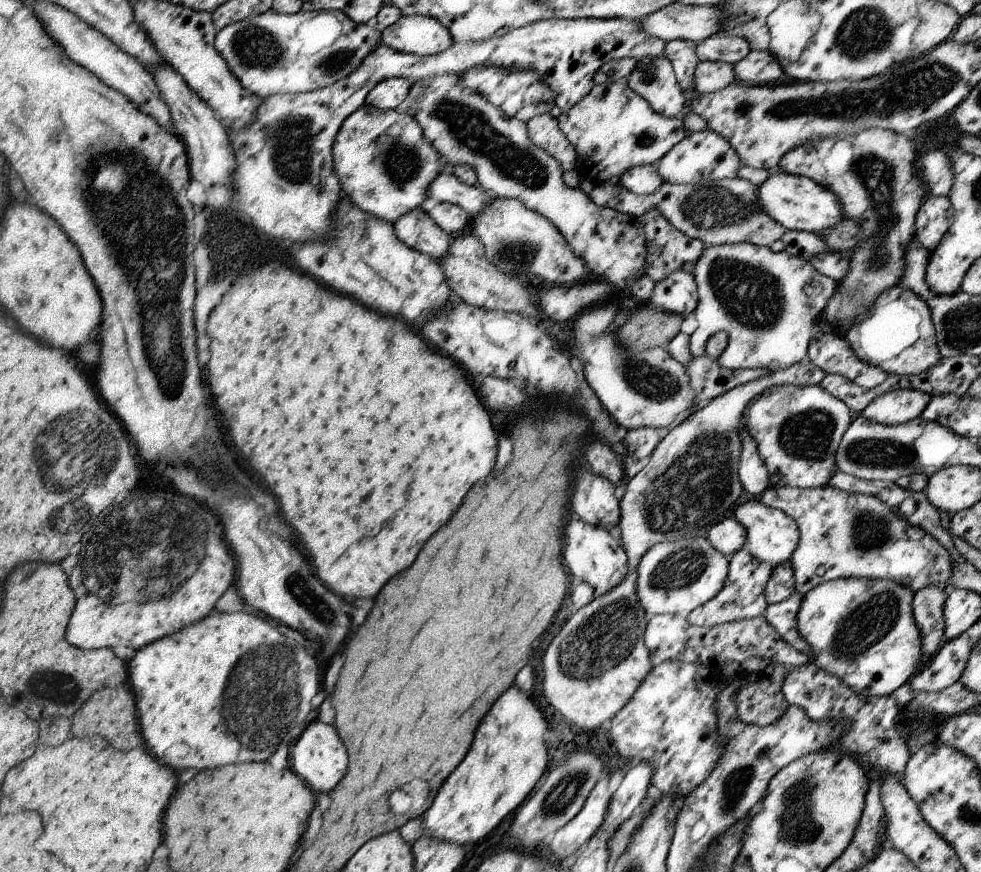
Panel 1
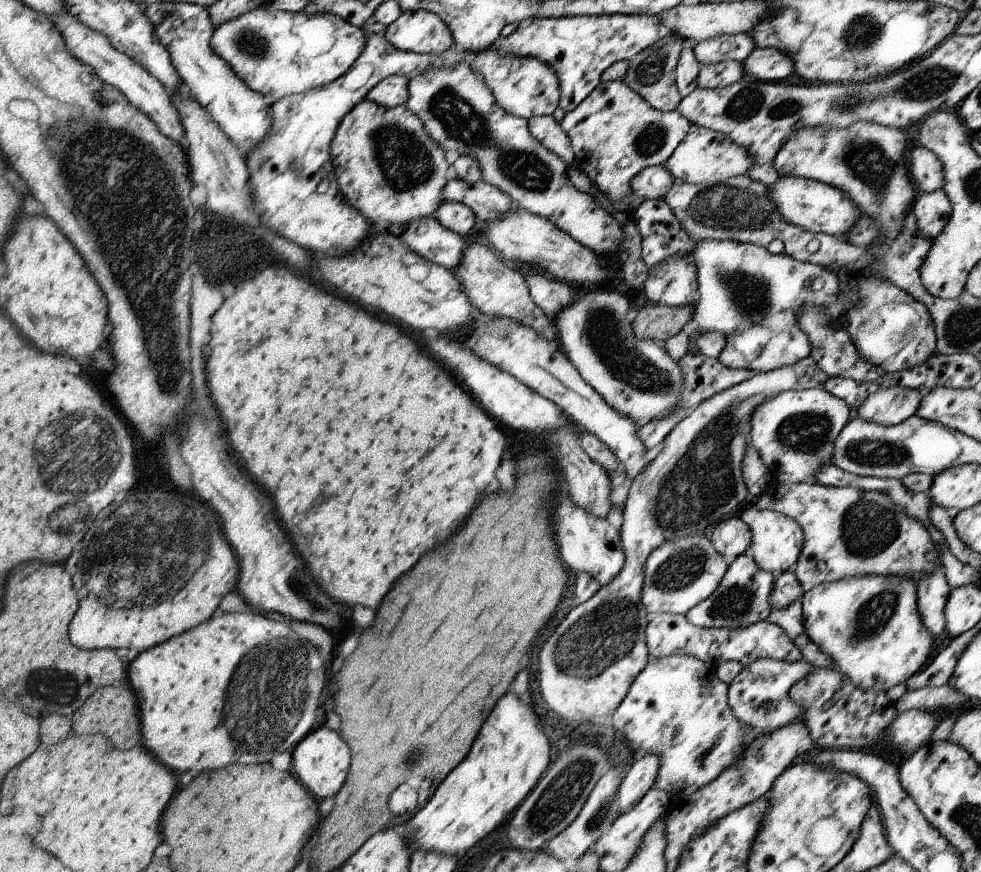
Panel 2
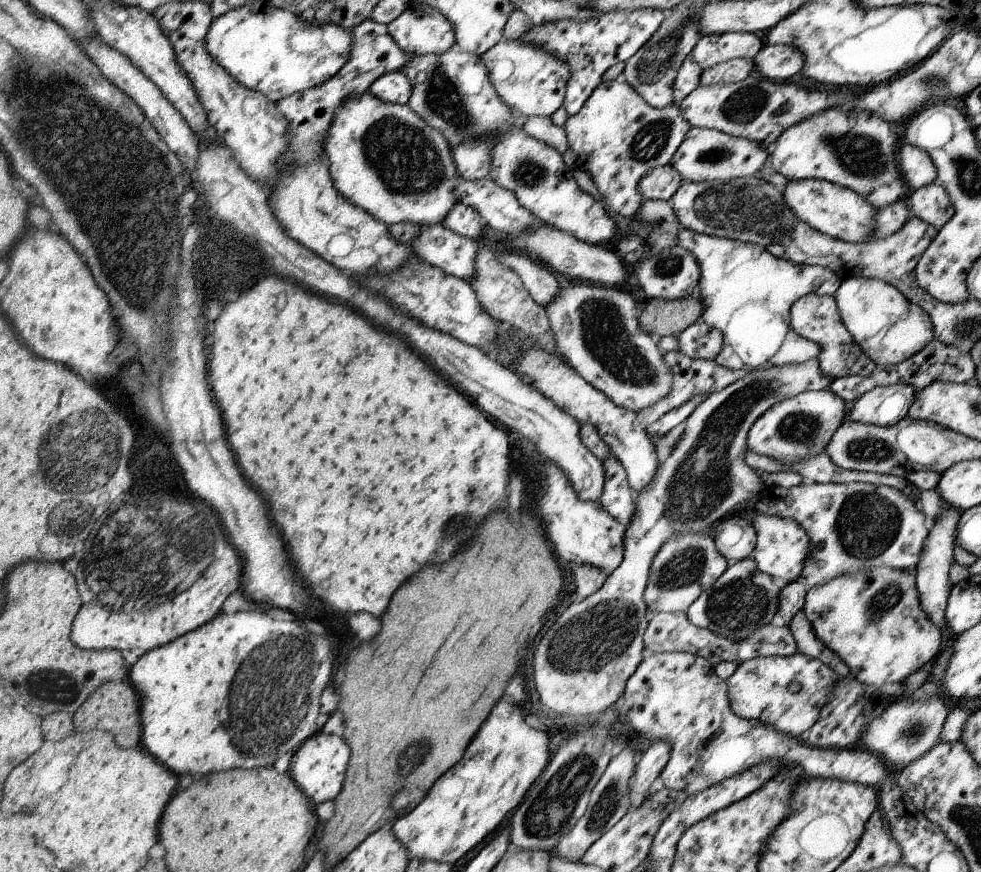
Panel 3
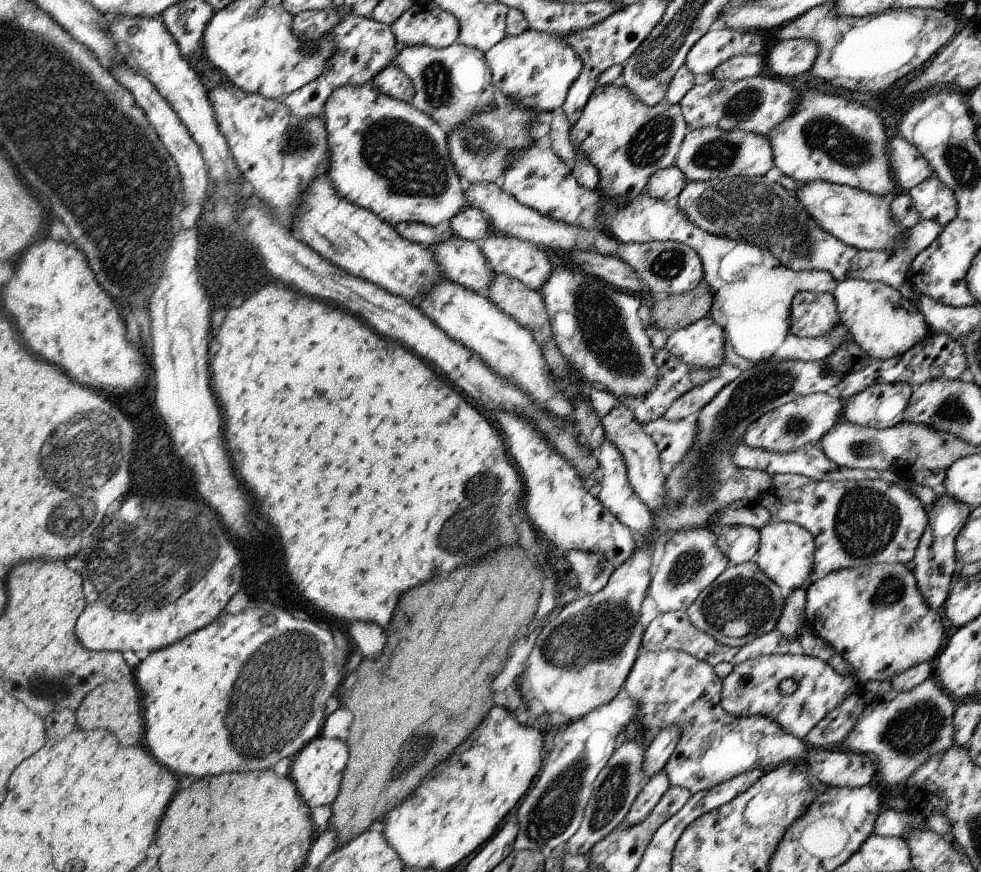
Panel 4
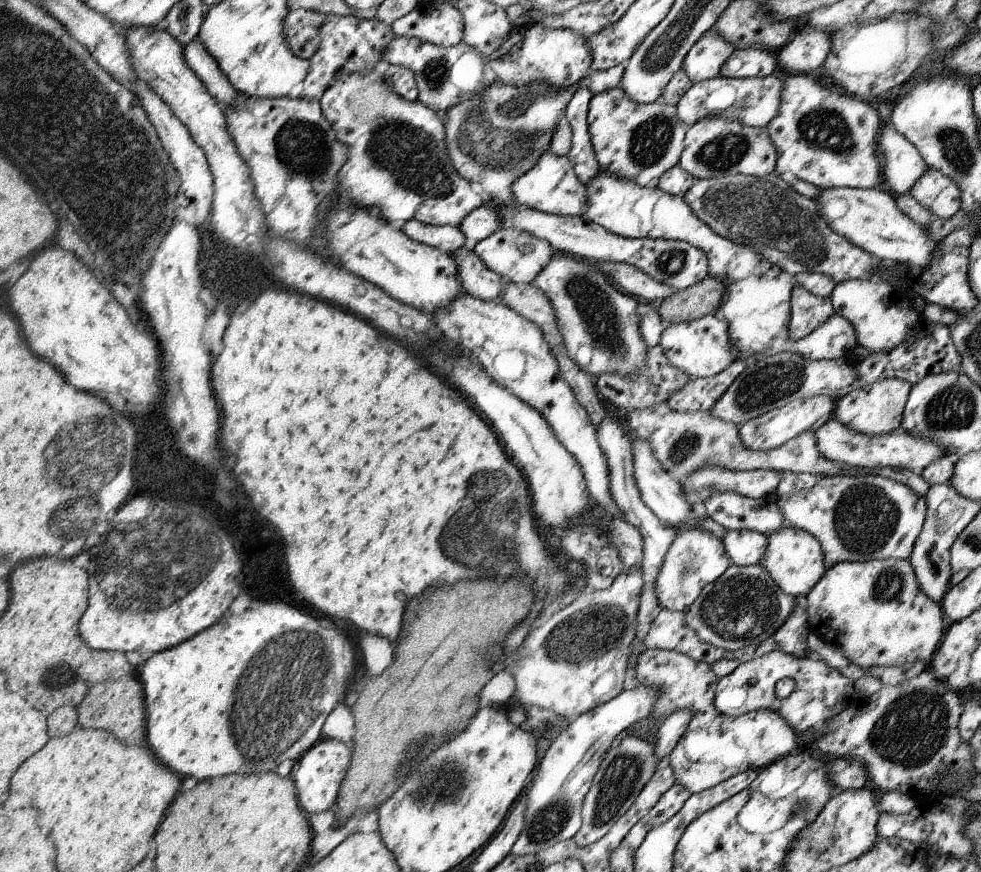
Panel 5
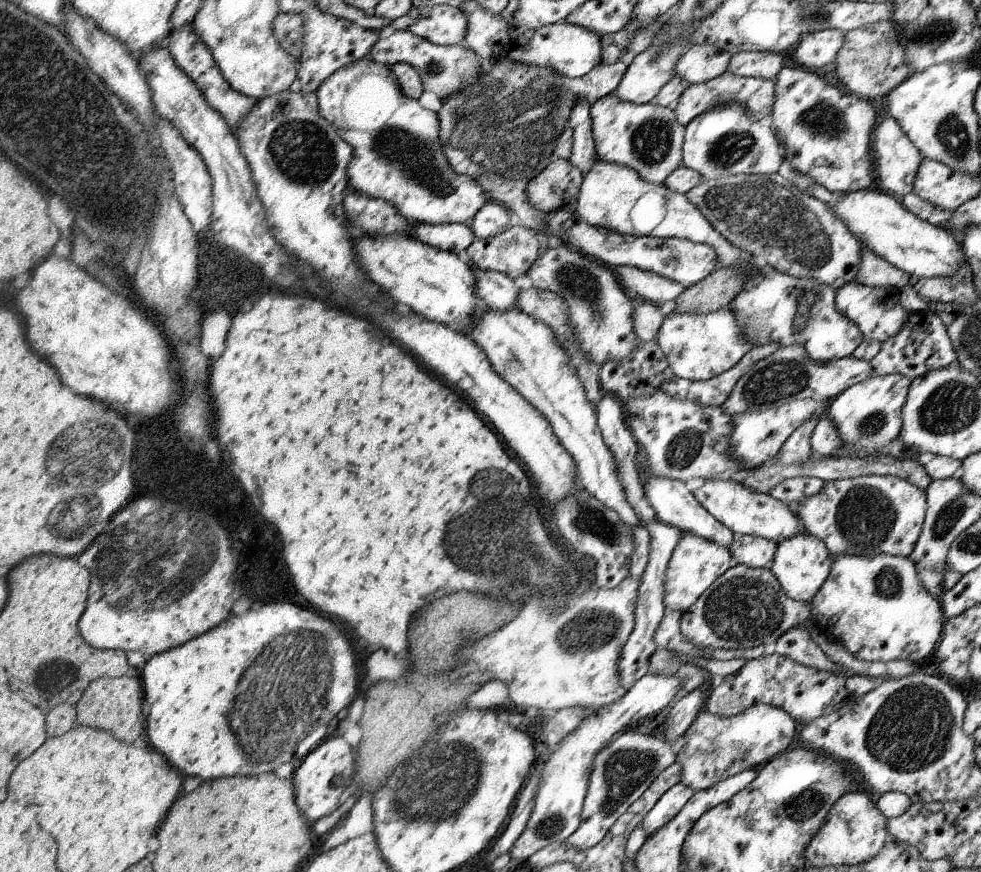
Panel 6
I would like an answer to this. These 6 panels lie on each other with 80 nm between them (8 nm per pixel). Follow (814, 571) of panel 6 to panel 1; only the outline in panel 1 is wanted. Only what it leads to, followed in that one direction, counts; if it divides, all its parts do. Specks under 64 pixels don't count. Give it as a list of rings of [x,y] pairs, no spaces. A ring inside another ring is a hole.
[[[747,498],[732,516],[746,529],[746,547],[750,554],[774,567],[791,560],[800,540],[800,531],[797,521],[790,518],[790,515],[783,510],[766,506],[759,498]]]

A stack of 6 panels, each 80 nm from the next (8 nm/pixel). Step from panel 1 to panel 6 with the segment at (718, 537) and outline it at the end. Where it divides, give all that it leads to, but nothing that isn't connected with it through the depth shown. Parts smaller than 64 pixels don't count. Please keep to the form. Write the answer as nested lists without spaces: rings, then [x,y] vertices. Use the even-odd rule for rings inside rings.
[[[741,535],[729,546],[731,558],[752,568],[770,567],[777,544],[756,535]]]

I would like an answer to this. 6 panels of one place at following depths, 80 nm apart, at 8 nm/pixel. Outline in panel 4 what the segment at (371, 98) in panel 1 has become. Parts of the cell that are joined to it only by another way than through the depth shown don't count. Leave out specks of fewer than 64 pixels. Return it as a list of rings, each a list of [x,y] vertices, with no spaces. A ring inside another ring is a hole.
[[[390,64],[382,69],[372,80],[373,87],[382,95],[400,99],[404,102],[412,102],[416,87],[412,79],[395,64]]]

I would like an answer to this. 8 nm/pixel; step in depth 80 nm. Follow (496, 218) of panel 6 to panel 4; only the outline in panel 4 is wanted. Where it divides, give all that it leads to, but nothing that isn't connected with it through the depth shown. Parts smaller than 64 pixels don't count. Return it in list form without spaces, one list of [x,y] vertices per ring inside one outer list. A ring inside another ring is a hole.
[[[466,207],[447,224],[454,236],[476,242],[482,240],[491,226],[489,218],[476,207]]]

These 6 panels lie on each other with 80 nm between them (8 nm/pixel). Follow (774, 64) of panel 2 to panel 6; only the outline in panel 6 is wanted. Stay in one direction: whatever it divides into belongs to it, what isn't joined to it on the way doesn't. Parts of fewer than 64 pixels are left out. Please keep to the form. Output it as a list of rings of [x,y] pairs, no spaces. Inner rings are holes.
[[[826,29],[802,38],[798,48],[788,56],[800,66],[816,70],[834,62],[844,42],[846,42],[844,31]]]

